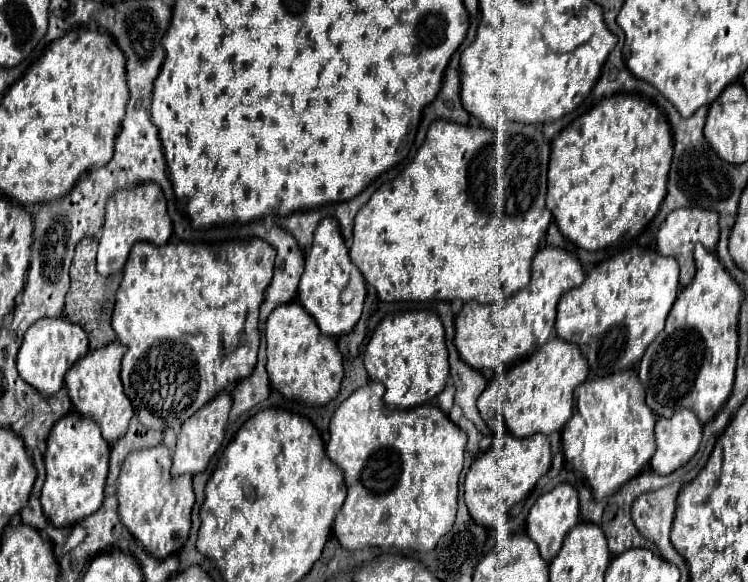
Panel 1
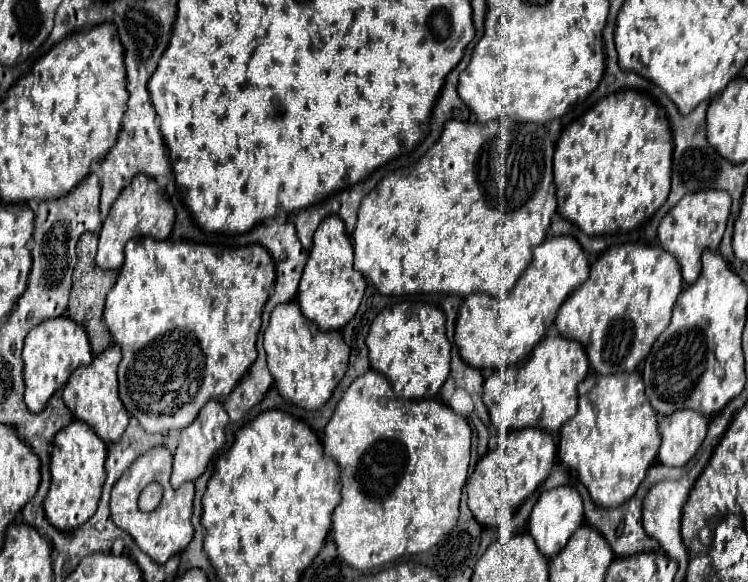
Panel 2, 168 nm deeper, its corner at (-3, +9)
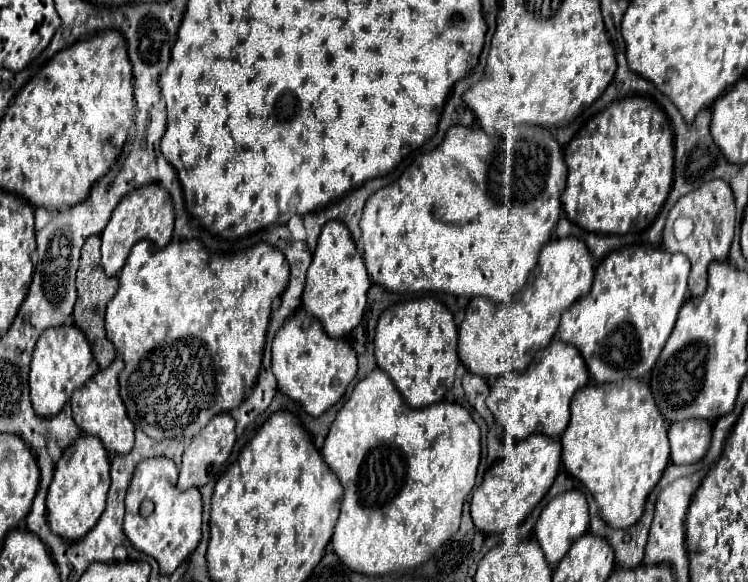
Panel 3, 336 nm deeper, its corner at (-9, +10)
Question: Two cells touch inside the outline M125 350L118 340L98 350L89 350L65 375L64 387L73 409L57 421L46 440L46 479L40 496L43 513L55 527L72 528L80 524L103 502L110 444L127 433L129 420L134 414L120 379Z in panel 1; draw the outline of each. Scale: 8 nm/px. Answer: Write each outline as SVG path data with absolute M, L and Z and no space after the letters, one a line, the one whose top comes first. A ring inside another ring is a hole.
M118 340L79 359L73 367L67 370L64 387L71 400L72 408L79 415L92 419L98 425L107 443L116 443L128 431L129 420L133 418L134 410L125 396L120 379L121 363L126 348Z
M72 409L69 414L62 417L53 426L53 430L46 440L47 448L44 453L44 464L46 469L46 479L43 490L41 490L41 505L47 520L58 528L72 528L75 524L80 524L95 513L101 506L104 499L104 488L108 475L110 443L103 438L101 429L92 419L79 415Z

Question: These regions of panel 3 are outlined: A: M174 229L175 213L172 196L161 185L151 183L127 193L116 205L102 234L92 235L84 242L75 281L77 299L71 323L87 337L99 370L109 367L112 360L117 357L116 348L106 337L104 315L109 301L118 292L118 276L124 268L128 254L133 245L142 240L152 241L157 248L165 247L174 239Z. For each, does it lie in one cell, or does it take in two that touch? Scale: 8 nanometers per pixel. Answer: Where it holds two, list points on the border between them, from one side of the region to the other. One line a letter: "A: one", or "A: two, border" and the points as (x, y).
A: two, border (99, 235), (100, 261), (103, 271), (107, 276), (117, 277)

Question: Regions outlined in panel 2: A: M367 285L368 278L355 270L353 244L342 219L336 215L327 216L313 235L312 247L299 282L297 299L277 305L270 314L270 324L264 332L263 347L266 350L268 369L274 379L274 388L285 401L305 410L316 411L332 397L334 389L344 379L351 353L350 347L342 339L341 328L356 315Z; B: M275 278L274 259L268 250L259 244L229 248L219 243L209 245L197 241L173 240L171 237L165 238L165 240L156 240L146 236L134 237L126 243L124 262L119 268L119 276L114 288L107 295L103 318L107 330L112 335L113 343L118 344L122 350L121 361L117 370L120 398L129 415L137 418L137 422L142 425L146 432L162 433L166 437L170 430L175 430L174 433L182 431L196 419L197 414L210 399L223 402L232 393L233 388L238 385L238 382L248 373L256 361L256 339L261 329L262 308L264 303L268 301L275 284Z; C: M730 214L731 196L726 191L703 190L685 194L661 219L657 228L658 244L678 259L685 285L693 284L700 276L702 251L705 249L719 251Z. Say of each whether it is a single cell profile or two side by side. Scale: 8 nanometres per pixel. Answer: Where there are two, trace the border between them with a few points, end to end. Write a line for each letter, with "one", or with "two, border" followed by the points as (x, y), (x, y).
A: two, border (296, 300), (301, 312), (320, 329), (340, 331)
B: one
C: one

